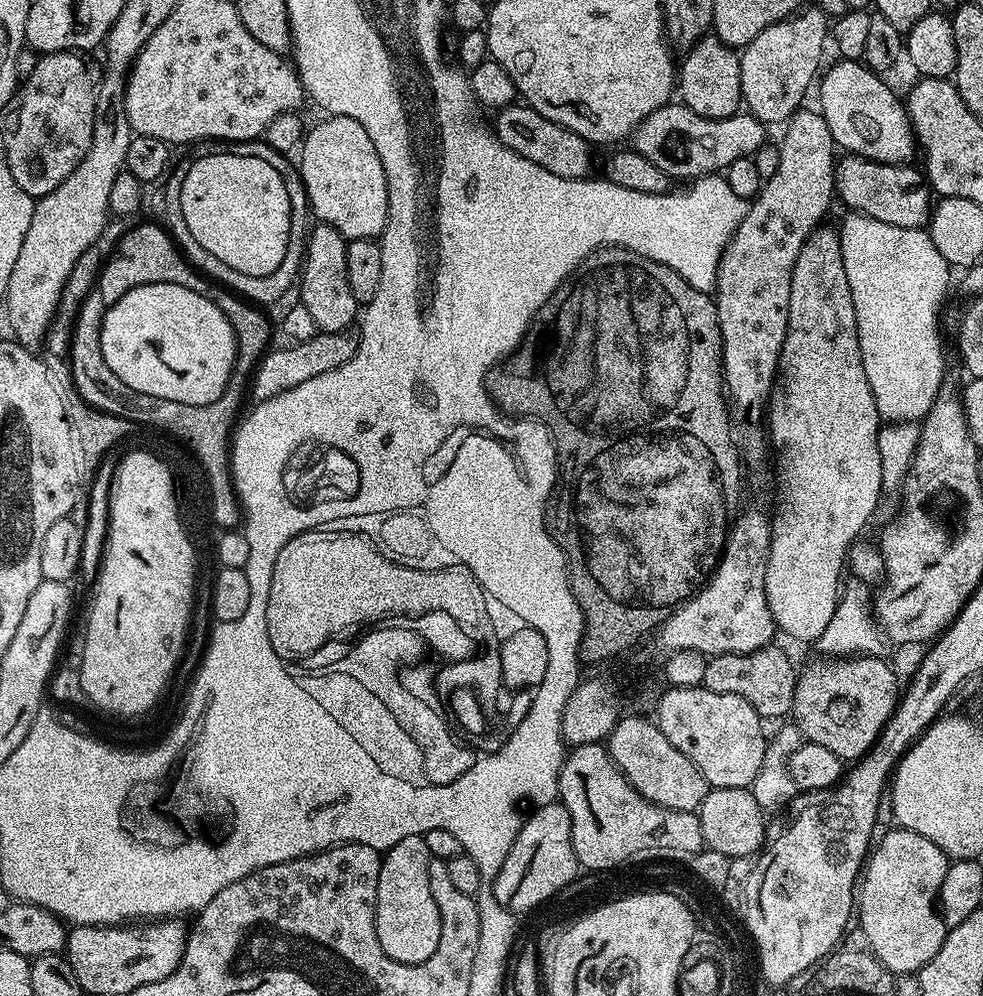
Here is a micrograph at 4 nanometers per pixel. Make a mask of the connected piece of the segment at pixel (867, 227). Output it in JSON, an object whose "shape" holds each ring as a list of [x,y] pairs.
{"shape":[[[868,216],[856,218],[848,229],[843,229],[842,243],[844,269],[858,318],[862,366],[866,366],[866,378],[874,390],[880,419],[884,422],[923,421],[930,406],[934,406],[940,387],[946,383],[944,348],[940,345],[940,307],[948,292],[950,265],[938,254],[938,246],[934,246],[924,228],[890,226],[890,222],[878,222]]]}

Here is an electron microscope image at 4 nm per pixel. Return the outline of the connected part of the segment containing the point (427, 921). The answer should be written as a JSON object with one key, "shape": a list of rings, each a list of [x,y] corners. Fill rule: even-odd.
{"shape":[[[423,836],[402,838],[398,846],[383,853],[378,871],[374,876],[374,923],[378,942],[384,953],[394,962],[403,964],[421,964],[426,962],[438,950],[440,937],[440,907],[434,902],[432,893],[432,856],[426,850]]]}

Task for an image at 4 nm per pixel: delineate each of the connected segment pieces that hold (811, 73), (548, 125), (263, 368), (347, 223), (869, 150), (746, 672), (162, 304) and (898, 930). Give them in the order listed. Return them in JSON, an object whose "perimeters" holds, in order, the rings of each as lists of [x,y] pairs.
{"perimeters":[[[[815,6],[801,7],[777,24],[766,26],[766,30],[762,30],[762,34],[758,34],[758,38],[751,40],[740,52],[740,94],[743,107],[766,126],[783,125],[791,120],[795,112],[801,111],[803,104],[800,103],[821,71],[824,40],[826,44],[829,36],[829,17]]],[[[513,102],[499,109],[495,116],[496,137],[506,146],[510,146],[510,150],[522,154],[522,158],[542,166],[542,170],[550,170],[550,174],[558,174],[558,178],[583,180],[589,175],[588,167],[592,164],[591,158],[588,157],[590,144],[578,134],[574,134],[574,130],[550,122],[550,118],[538,114],[538,110],[520,102]]],[[[351,327],[337,332],[317,331],[316,335],[311,336],[309,340],[289,343],[287,345],[289,348],[273,347],[256,365],[255,373],[250,381],[251,395],[256,395],[257,401],[269,400],[294,386],[302,386],[302,382],[310,382],[310,378],[318,378],[318,374],[326,374],[326,370],[334,370],[350,362],[359,345],[359,331]]],[[[329,115],[324,119],[328,120],[307,129],[304,142],[298,149],[298,167],[311,204],[311,215],[319,223],[333,224],[347,241],[379,237],[388,221],[388,187],[386,174],[382,170],[382,158],[378,158],[378,150],[374,150],[370,134],[366,134],[354,118]]],[[[840,58],[837,59],[837,61],[837,64],[834,65],[828,73],[825,71],[818,80],[818,88],[820,84],[820,108],[818,107],[818,112],[822,117],[823,127],[824,124],[826,127],[828,127],[828,132],[830,135],[832,135],[833,142],[836,143],[838,147],[844,148],[840,150],[843,150],[845,153],[853,154],[855,156],[864,156],[868,160],[878,160],[883,164],[903,164],[905,162],[911,161],[911,156],[913,155],[915,157],[917,155],[918,145],[916,142],[916,137],[912,134],[912,123],[910,123],[908,120],[908,110],[905,101],[901,99],[901,97],[899,100],[899,98],[896,97],[894,93],[892,93],[891,86],[888,84],[883,84],[883,82],[880,81],[883,79],[881,79],[877,73],[873,72],[871,68],[861,63],[860,60],[845,60]]],[[[776,647],[759,648],[750,654],[718,654],[711,657],[706,666],[703,687],[718,694],[738,694],[738,698],[746,698],[761,718],[787,717],[794,702],[798,668],[792,665],[791,658],[782,649]]],[[[166,282],[143,284],[137,288],[129,288],[128,291],[118,296],[113,304],[108,305],[102,322],[102,358],[106,358],[106,366],[110,366],[110,370],[114,370],[114,374],[118,374],[118,378],[122,378],[122,382],[126,382],[126,386],[130,386],[130,390],[138,390],[142,394],[150,394],[154,398],[166,398],[170,402],[206,406],[210,402],[222,398],[222,394],[230,382],[232,371],[236,365],[236,339],[226,314],[222,314],[222,310],[218,310],[218,306],[214,306],[214,302],[210,298],[206,298],[202,294],[194,294],[194,290],[186,290],[186,286],[177,284],[167,284]]],[[[899,826],[893,827],[893,832],[888,832],[884,837],[875,841],[874,847],[871,849],[870,855],[866,861],[866,867],[862,872],[862,879],[858,884],[858,926],[862,931],[866,932],[866,938],[869,940],[869,946],[873,955],[881,961],[881,963],[893,974],[916,974],[921,968],[925,968],[930,962],[930,958],[934,958],[934,954],[938,954],[938,950],[944,941],[944,919],[940,917],[937,908],[940,887],[942,886],[942,878],[946,878],[946,870],[950,863],[949,857],[945,856],[944,851],[938,846],[934,846],[934,842],[930,842],[930,838],[922,838],[922,834],[914,834],[914,830],[906,830]]]]}

